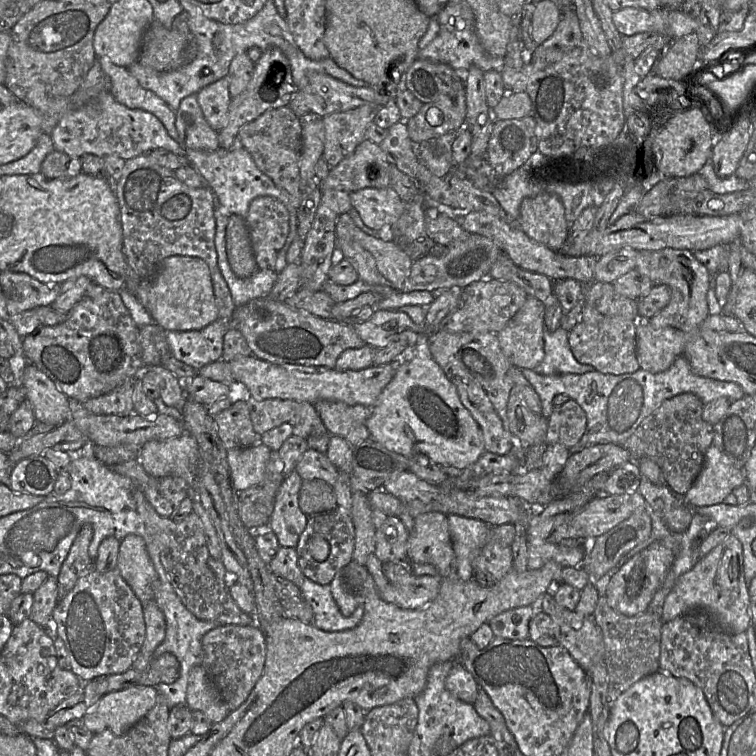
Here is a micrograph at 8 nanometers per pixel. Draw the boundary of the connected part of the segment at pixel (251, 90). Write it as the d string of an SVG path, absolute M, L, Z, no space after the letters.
M277 47L264 50L254 64L253 76L245 90L231 98L227 124L218 131L219 146L228 149L244 124L256 119L268 109L287 106L297 91L289 60L284 53Z

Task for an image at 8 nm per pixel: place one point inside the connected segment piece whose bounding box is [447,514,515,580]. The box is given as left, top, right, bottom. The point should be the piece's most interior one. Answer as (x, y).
(468, 536)

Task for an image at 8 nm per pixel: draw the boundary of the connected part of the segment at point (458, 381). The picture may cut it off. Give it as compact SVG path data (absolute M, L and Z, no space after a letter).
M436 330L430 334L428 346L432 358L456 387L461 403L478 423L485 452L508 454L512 448L512 435L508 429L506 407L513 388L508 377L512 365L500 348L497 333Z

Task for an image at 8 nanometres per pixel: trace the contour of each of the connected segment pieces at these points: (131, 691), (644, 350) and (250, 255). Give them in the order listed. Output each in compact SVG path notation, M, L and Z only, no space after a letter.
M134 685L103 695L96 705L82 718L82 725L94 735L110 730L122 735L144 717L155 705L158 690L154 686Z
M638 321L636 329L636 357L639 367L656 374L667 370L682 356L689 335L674 328L654 329L647 322Z
M237 214L229 216L226 227L226 252L233 273L248 278L258 269L245 219Z

